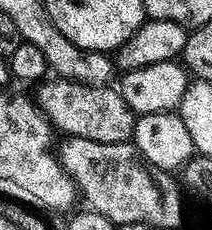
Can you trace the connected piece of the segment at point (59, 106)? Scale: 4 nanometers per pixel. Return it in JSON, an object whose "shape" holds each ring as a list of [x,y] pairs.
{"shape":[[[47,78],[37,85],[36,91],[36,105],[50,121],[51,129],[59,128],[66,136],[88,138],[92,142],[125,144],[133,137],[136,113],[124,102],[117,87]]]}

